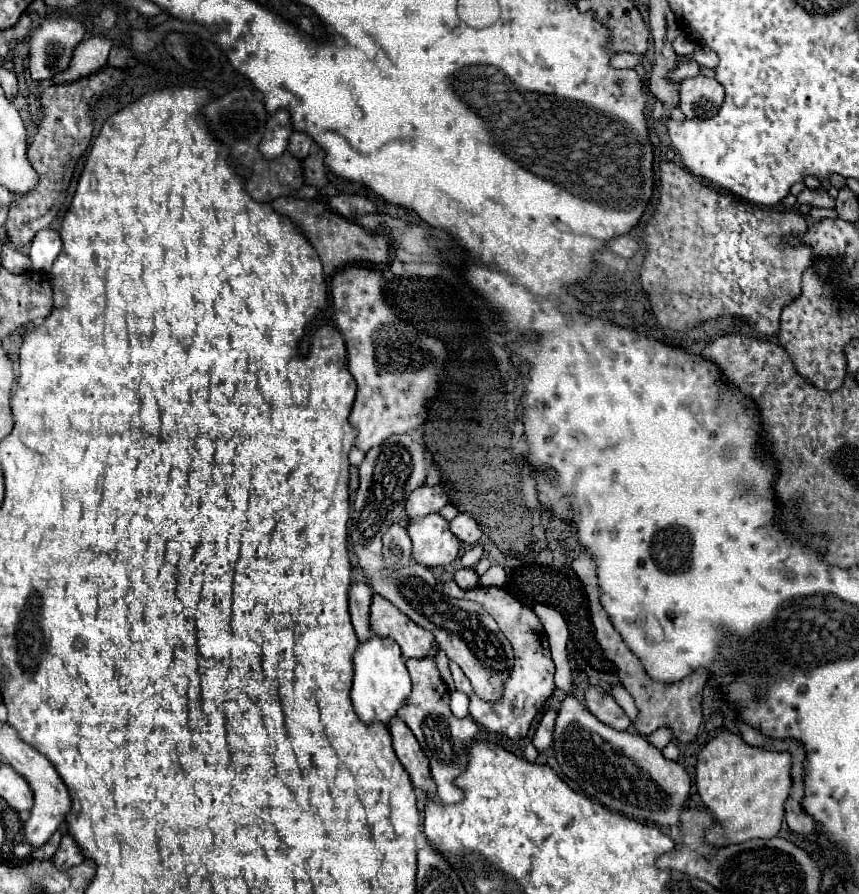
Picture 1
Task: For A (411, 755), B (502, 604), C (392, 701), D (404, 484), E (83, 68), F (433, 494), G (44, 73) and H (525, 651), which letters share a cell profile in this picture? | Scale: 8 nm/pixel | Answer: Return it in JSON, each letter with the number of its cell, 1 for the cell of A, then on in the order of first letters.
{"A":1,"B":2,"C":3,"D":4,"E":5,"F":6,"G":7,"H":2}

